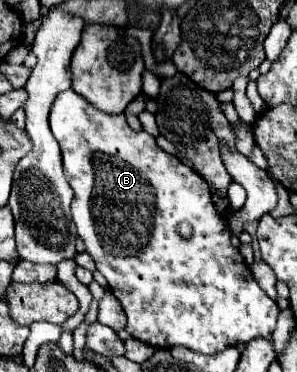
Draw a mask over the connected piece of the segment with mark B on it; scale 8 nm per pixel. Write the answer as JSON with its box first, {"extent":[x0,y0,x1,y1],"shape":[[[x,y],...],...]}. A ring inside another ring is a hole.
{"extent":[49,89,279,355],"shape":[[[67,89],[67,91],[61,91],[53,105],[51,105],[51,113],[49,113],[49,125],[51,125],[51,131],[53,131],[53,137],[59,141],[61,145],[61,153],[63,153],[63,173],[69,181],[69,185],[73,187],[75,191],[75,197],[73,197],[73,203],[71,203],[71,213],[73,213],[73,221],[77,225],[77,233],[79,237],[83,239],[85,243],[85,249],[87,253],[95,259],[97,263],[97,269],[103,273],[103,277],[107,279],[109,287],[111,287],[111,293],[119,299],[119,303],[123,305],[125,309],[125,315],[127,315],[127,333],[139,341],[145,341],[153,347],[159,347],[159,349],[169,349],[173,345],[183,345],[183,347],[189,347],[197,353],[205,353],[205,355],[211,355],[211,353],[217,353],[217,351],[223,351],[227,347],[233,347],[241,341],[251,341],[251,339],[257,339],[257,337],[269,337],[273,331],[275,331],[275,323],[277,323],[277,315],[279,315],[279,307],[277,303],[267,297],[261,287],[257,285],[257,281],[253,279],[253,273],[251,269],[247,269],[247,265],[243,263],[239,251],[231,245],[231,235],[229,235],[229,229],[225,225],[225,221],[217,215],[215,207],[213,207],[213,201],[211,201],[211,191],[209,191],[209,185],[191,169],[187,167],[185,163],[181,163],[177,157],[165,153],[157,143],[155,143],[155,137],[151,137],[149,133],[145,131],[133,131],[129,125],[127,125],[127,119],[125,115],[105,115],[97,109],[91,107],[89,101],[81,99],[81,95],[77,95],[73,89]],[[179,223],[189,223],[193,233],[189,239],[181,237],[179,235]]]}

